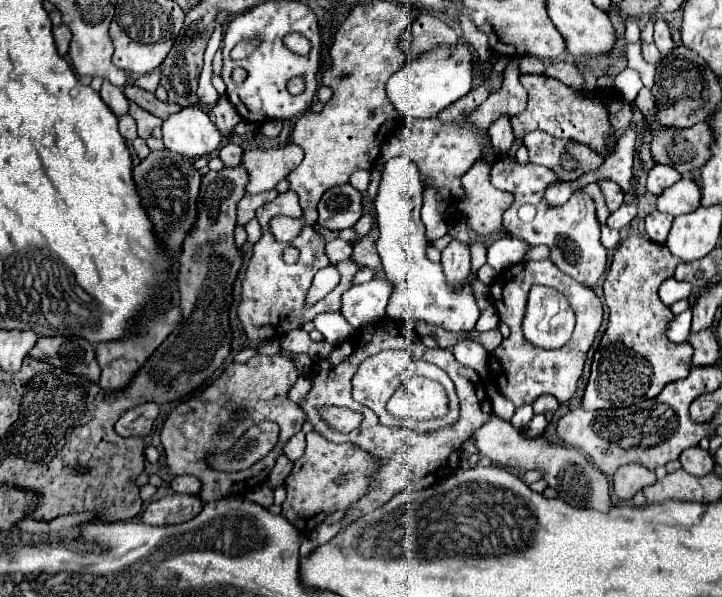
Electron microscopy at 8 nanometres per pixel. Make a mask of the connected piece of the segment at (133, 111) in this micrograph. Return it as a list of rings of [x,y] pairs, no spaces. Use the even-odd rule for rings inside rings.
[[[130,102],[130,112],[128,112],[128,114],[136,120],[138,136],[144,138],[144,140],[148,140],[148,138],[152,136],[152,130],[154,130],[156,126],[162,126],[162,120],[160,120],[160,118],[156,118],[156,116],[152,116],[150,112],[142,110],[142,108],[136,106],[134,102]]]

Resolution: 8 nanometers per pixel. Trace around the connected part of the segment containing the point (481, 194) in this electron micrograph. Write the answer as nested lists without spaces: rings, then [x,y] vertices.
[[[482,160],[472,164],[470,170],[466,174],[462,174],[460,182],[462,182],[462,188],[464,188],[466,196],[452,202],[452,208],[456,210],[456,218],[462,220],[466,226],[470,226],[478,234],[490,234],[490,232],[498,230],[502,226],[502,214],[514,202],[514,194],[498,190],[496,186],[492,186],[492,182],[490,182],[490,168]]]

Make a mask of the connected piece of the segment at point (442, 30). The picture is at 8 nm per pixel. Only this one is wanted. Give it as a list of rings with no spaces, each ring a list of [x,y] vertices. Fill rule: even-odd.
[[[422,12],[416,18],[416,22],[412,24],[406,38],[408,40],[402,42],[402,48],[412,52],[412,54],[432,50],[438,44],[454,46],[458,42],[458,34],[454,32],[454,28],[450,28],[446,22],[442,22],[440,18],[434,18],[430,14],[426,14],[426,12]]]

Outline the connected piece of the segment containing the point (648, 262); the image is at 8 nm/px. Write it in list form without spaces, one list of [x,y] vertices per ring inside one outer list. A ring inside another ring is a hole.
[[[629,236],[618,246],[604,282],[604,298],[610,308],[608,328],[600,348],[594,354],[592,374],[582,398],[584,410],[622,408],[654,398],[674,380],[688,374],[692,362],[692,346],[688,342],[674,344],[666,338],[666,326],[674,318],[672,310],[658,298],[662,280],[674,274],[678,258],[670,254],[666,244],[652,242],[645,236]]]

